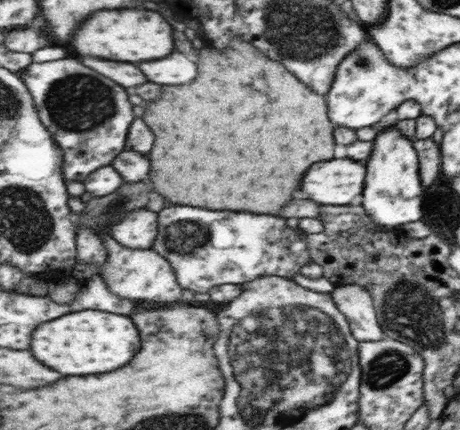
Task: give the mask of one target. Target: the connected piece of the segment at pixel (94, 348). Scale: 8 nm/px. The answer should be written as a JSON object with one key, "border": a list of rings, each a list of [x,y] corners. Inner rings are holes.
{"border":[[[88,309],[44,323],[40,329],[36,329],[30,351],[36,353],[44,365],[64,375],[96,375],[128,365],[140,351],[140,333],[126,315]]]}

